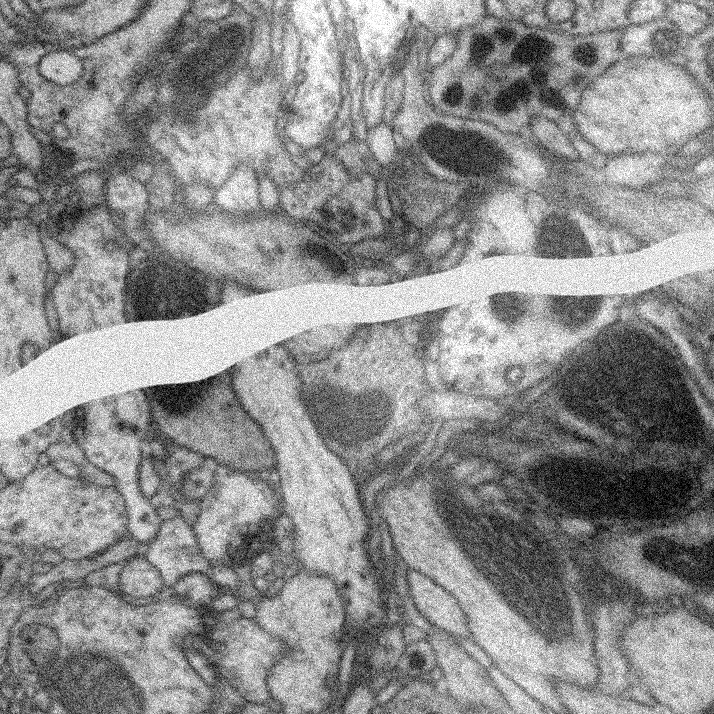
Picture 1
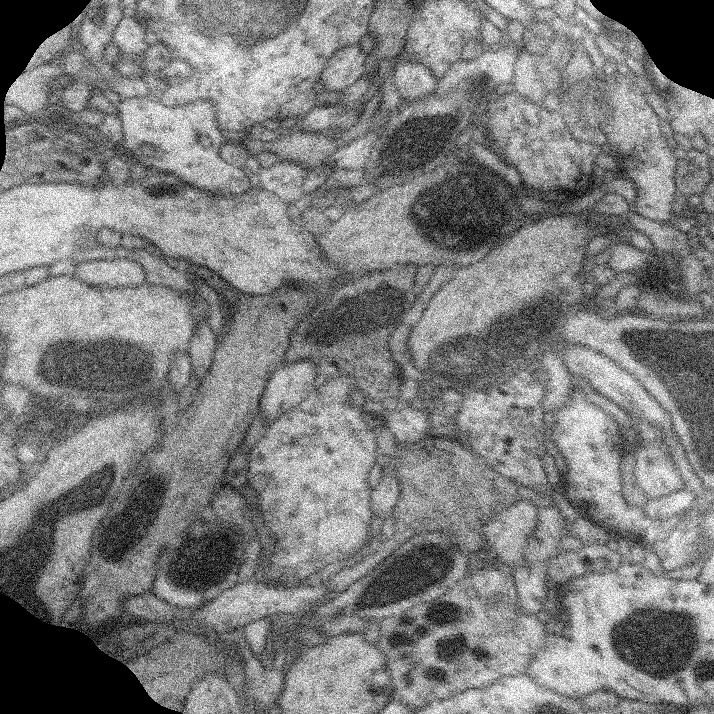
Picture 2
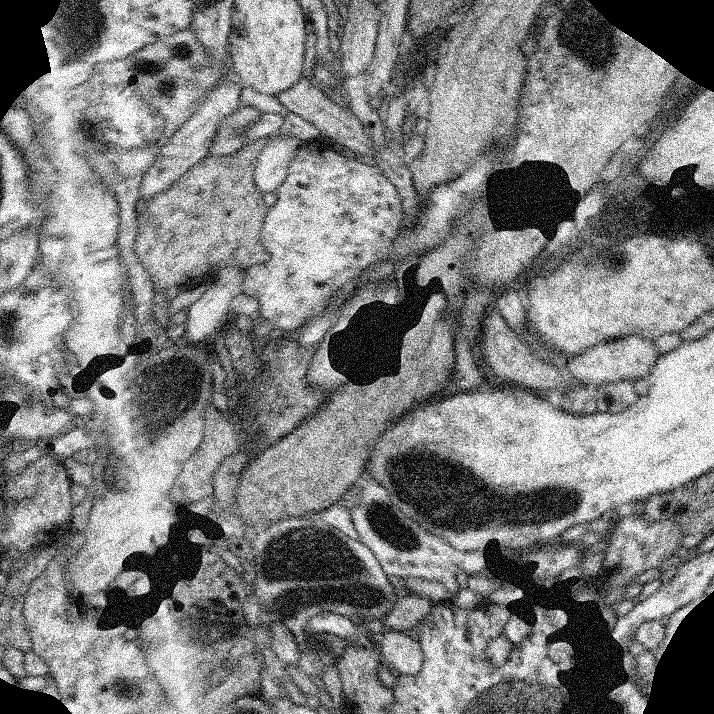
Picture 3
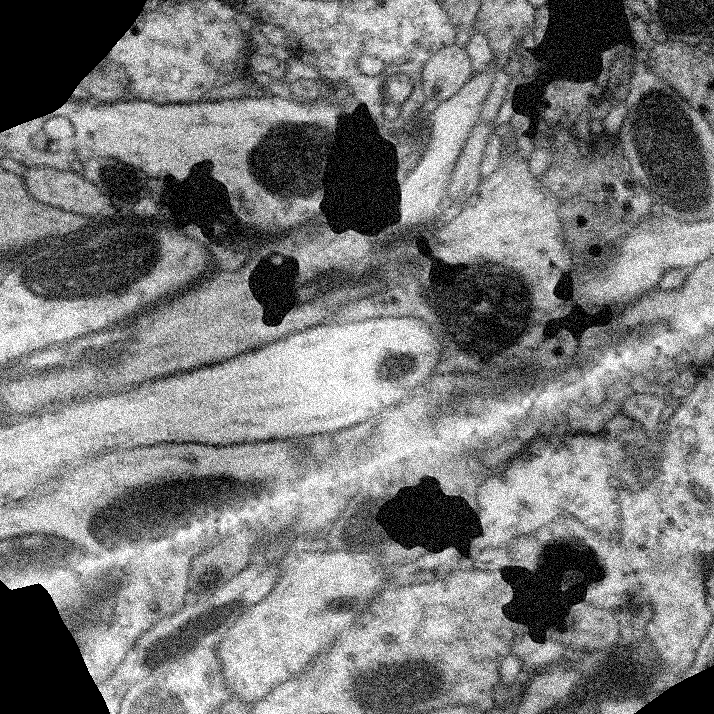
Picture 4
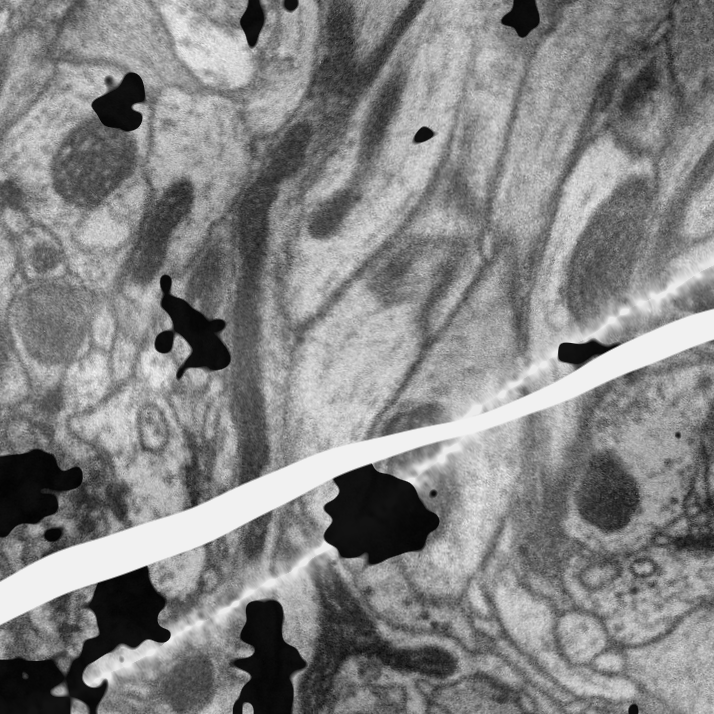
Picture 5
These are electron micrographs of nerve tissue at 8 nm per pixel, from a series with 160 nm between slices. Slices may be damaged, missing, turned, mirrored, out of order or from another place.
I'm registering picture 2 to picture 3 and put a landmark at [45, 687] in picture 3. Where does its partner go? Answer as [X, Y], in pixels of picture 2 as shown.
[676, 117]

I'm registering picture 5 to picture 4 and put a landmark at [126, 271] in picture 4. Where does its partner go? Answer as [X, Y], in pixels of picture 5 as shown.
[588, 260]

